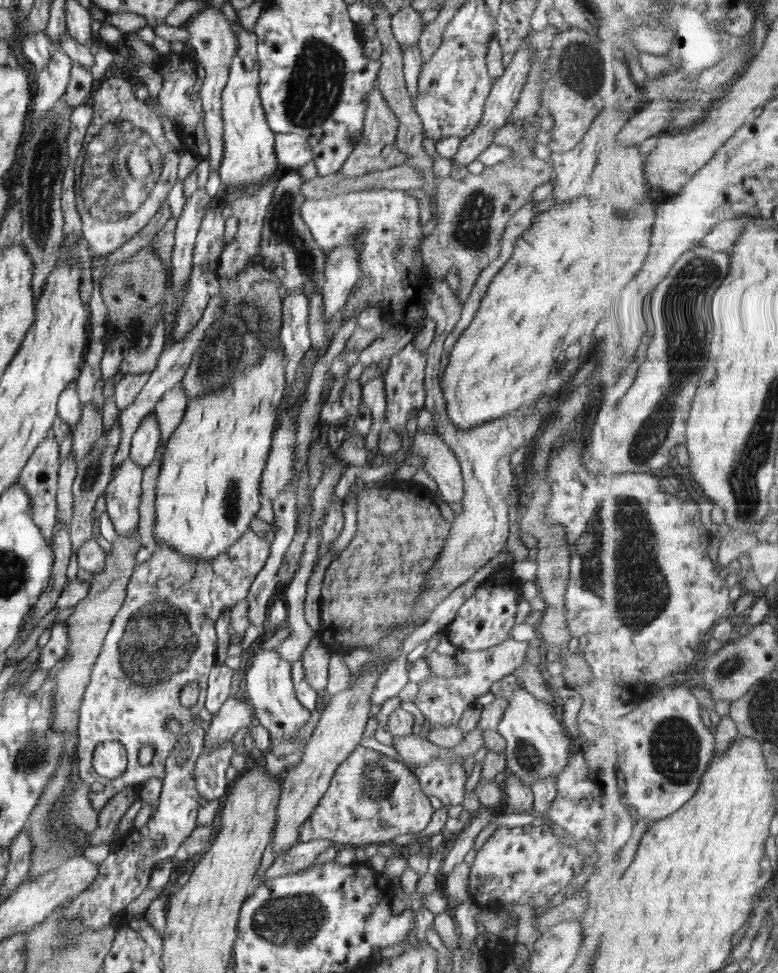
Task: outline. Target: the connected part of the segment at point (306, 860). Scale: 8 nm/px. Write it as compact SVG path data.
M314 840L306 843L297 842L296 846L292 846L287 852L279 854L274 863L266 868L262 880L276 878L290 873L297 873L312 866L318 855L328 847L340 846L332 841Z

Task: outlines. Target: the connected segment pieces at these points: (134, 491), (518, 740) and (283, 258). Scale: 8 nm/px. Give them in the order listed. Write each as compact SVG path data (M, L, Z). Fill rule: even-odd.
M130 458L118 465L105 490L106 510L117 533L136 533L143 468Z
M514 674L498 679L489 691L495 697L508 700L506 711L496 728L507 742L505 771L529 787L538 780L557 779L574 750L573 733L566 733L566 729L572 729L572 725L562 726L554 715L552 705L526 691L524 686L518 684Z
M291 170L282 178L276 180L272 186L272 200L268 206L268 212L264 217L262 225L262 239L260 239L260 256L262 266L276 276L282 284L282 296L289 292L300 290L308 300L311 294L323 294L322 286L326 282L324 268L326 268L327 254L320 249L318 243L313 239L311 230L306 226L300 214L300 205L306 201L300 192L303 178L298 171Z

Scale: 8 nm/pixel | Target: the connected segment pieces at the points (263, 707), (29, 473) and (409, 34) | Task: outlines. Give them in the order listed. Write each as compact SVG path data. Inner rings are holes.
M276 649L258 650L258 653L251 658L250 668L246 669L248 700L254 705L255 718L258 718L260 724L268 729L272 745L294 742L298 728L312 718L311 709L306 708L296 698L291 664L278 654L280 651Z
M42 440L30 456L22 472L20 472L18 480L30 495L34 523L42 529L42 535L50 545L52 545L52 535L54 535L54 529L56 528L56 514L58 514L56 490L58 488L58 470L60 468L60 449L54 440Z
M411 5L391 15L390 28L402 50L419 42L423 27L420 13Z

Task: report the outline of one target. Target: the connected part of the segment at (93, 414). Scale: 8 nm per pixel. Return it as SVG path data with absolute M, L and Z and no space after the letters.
M81 403L81 416L78 425L72 428L73 431L73 449L76 466L84 456L90 452L92 444L100 437L102 433L102 413L96 409L92 403Z

